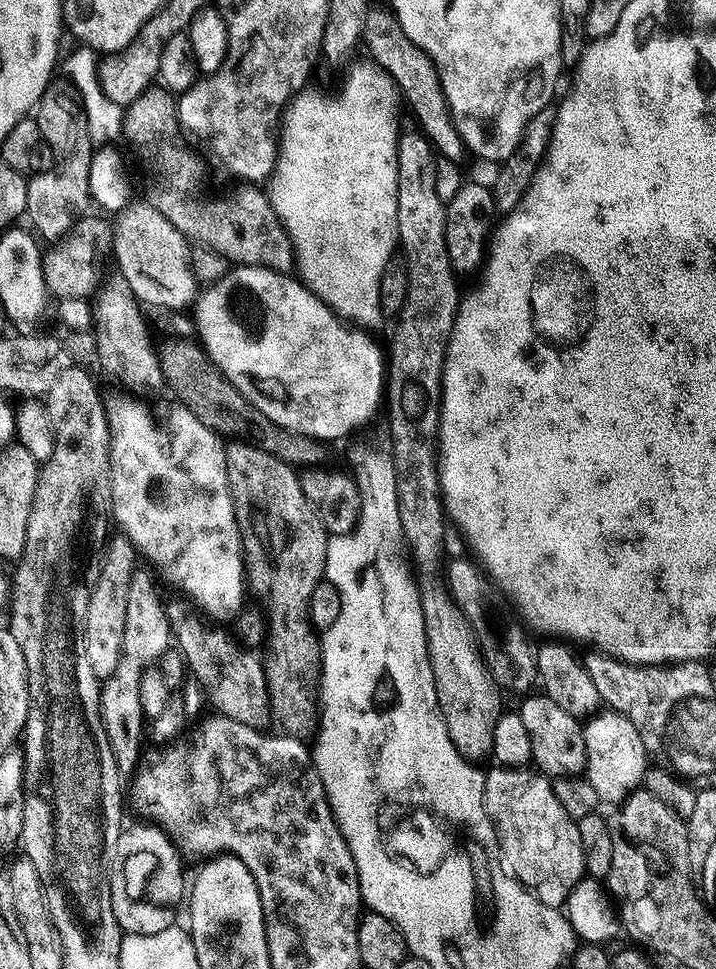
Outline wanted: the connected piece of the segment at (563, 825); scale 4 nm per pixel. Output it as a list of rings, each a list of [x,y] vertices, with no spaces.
[[[496,766],[493,769],[488,770],[485,775],[483,806],[492,829],[495,830],[497,851],[505,867],[544,905],[551,908],[563,907],[567,903],[570,890],[583,879],[586,872],[579,823],[559,805],[552,790],[552,783],[545,775],[528,768]]]

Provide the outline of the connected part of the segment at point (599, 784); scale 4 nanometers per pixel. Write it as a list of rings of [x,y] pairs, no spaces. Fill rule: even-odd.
[[[604,710],[601,716],[583,725],[585,738],[586,778],[594,790],[598,790],[598,798],[605,804],[619,806],[632,792],[643,785],[644,772],[650,766],[650,753],[644,747],[642,738],[638,738],[638,730],[622,714]]]

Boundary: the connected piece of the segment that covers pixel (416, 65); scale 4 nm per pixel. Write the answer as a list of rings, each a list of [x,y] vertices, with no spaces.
[[[373,7],[364,22],[363,47],[366,46],[371,61],[392,77],[403,101],[405,98],[416,116],[421,133],[431,142],[436,154],[445,160],[461,163],[466,156],[464,139],[452,122],[437,68],[423,47],[411,42],[391,11],[381,8]]]

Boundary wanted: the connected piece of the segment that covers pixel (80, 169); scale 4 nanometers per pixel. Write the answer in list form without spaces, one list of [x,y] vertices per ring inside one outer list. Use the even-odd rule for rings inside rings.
[[[61,145],[57,151],[58,161],[55,166],[47,168],[44,172],[31,177],[28,180],[27,188],[27,206],[25,208],[25,215],[29,219],[31,229],[43,240],[45,243],[52,244],[65,235],[65,233],[73,229],[73,222],[76,218],[78,210],[88,204],[88,178],[89,178],[89,162],[91,160],[91,153],[89,151],[71,151],[69,145]]]

